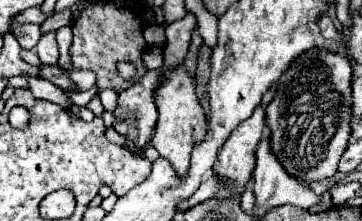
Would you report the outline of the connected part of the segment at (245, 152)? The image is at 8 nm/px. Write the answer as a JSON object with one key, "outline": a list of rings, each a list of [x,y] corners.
{"outline":[[[257,106],[251,118],[243,120],[233,130],[231,138],[227,138],[223,150],[219,152],[219,162],[215,166],[215,172],[235,182],[235,186],[231,188],[233,196],[243,194],[245,184],[253,174],[255,148],[257,142],[263,138],[263,126],[265,126],[265,108]]]}

